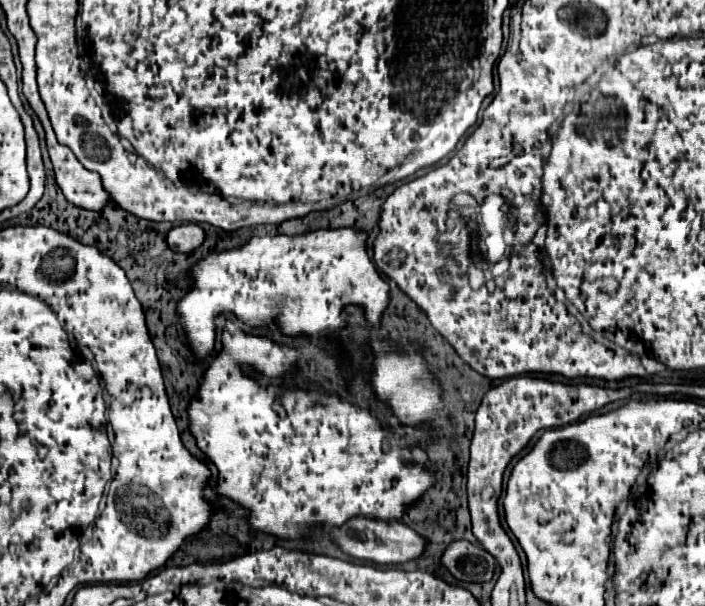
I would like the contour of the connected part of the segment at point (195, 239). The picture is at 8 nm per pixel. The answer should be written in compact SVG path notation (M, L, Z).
M194 223L172 227L170 233L168 233L168 237L166 237L168 247L174 249L174 251L178 251L178 253L190 253L202 241L204 241L204 231L202 231L202 227L198 227Z

